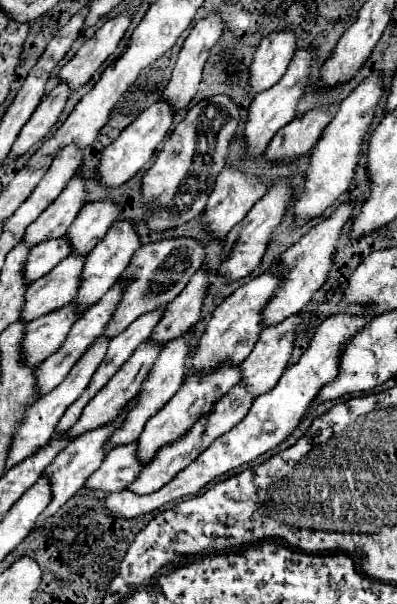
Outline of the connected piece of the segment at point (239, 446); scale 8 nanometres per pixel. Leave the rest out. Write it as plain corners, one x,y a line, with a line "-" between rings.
338,314
338,316
326,318
318,326
308,350
302,354
298,364
288,368
282,374
282,378
278,380
278,384
268,394
262,394
260,398
254,400
252,408
240,420
240,424
236,424
230,432
226,432
224,436
214,440
214,444
208,450
204,450
196,458
196,462
192,462
188,468
184,468
180,474
176,474
176,478
172,482
168,482
164,488
160,488
158,492
148,494
148,496
138,496
138,494
132,494
130,490
108,494
108,498
104,502
106,510
112,512
112,514
118,514
120,518
136,518
136,516
154,512
156,508
160,508
160,506
164,506
168,502
174,502
174,500
184,498
184,496
198,494
206,484
210,484
218,476
228,474
228,472
232,472
232,470
236,470
236,468
240,468
244,464
250,464
258,456
262,456
264,452
276,448
282,440
286,440
292,434
292,430
306,416
306,412
308,412
310,404
314,402
314,398
318,396
320,388
326,382
330,382
330,380
334,380
338,376
342,344
346,344
346,340
352,334
356,334
364,324
368,324
372,318
374,318
374,314
366,314
366,316

